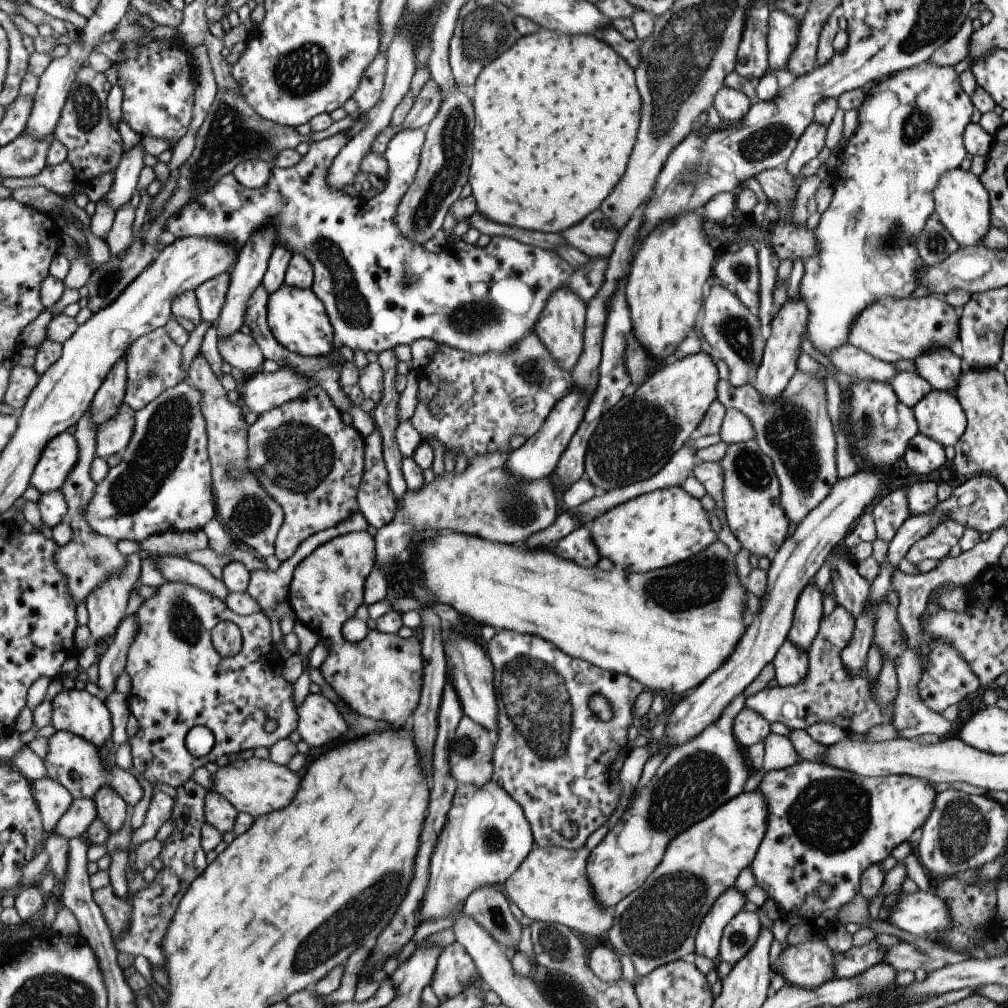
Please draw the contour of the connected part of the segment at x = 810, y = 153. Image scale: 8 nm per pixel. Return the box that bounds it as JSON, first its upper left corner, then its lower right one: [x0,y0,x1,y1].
[785,121,826,179]

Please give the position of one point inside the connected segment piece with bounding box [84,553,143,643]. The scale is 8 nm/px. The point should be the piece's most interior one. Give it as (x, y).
(105, 605)

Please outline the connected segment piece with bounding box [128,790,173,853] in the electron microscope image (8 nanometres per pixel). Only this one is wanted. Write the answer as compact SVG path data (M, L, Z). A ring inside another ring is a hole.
M161 791L153 792L143 824L139 828L133 828L128 853L135 844L140 845L145 840L154 838L157 829L170 817L171 808L173 808L173 798Z

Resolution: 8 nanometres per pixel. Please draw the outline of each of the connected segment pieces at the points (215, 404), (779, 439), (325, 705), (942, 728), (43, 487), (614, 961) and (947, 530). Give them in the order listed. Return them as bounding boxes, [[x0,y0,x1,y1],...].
[[184,354,284,560],[716,371,838,524],[295,691,348,748],[890,648,951,740],[32,432,79,493],[587,945,621,983],[904,514,964,565]]

